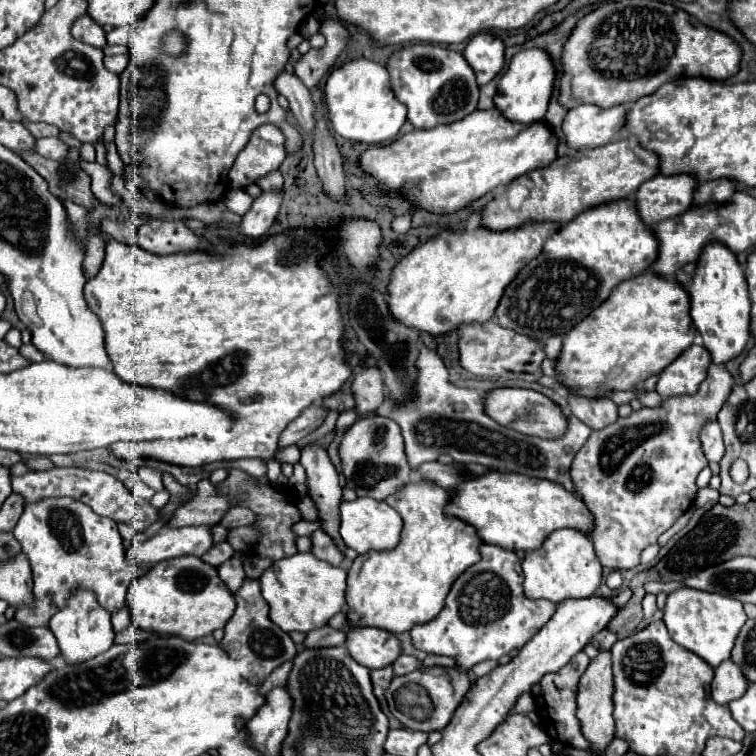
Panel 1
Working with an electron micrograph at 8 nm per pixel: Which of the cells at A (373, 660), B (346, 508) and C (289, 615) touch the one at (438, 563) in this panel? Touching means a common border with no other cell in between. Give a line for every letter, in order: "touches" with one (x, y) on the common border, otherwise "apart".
A: touches (374, 627)
B: touches (400, 531)
C: touches (345, 588)

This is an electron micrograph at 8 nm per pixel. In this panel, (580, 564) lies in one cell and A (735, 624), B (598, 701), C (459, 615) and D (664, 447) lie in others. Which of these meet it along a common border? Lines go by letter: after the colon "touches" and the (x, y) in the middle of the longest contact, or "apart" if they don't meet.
A: apart
B: apart
C: touches (527, 595)
D: touches (594, 550)

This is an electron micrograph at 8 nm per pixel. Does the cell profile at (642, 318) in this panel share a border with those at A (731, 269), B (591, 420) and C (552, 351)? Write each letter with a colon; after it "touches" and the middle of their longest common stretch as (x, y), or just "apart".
A: touches (690, 314)
B: touches (587, 398)
C: touches (560, 348)

